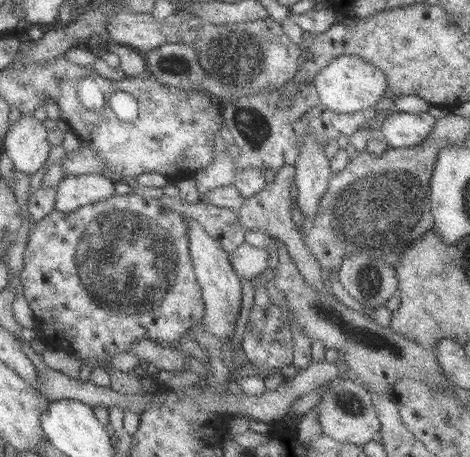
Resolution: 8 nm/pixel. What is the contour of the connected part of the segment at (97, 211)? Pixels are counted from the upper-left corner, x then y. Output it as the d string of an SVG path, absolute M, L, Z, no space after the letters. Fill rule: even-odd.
M130 192L127 195L115 194L108 199L98 200L69 213L55 210L38 220L24 251L24 266L20 272L20 282L24 286L23 295L34 312L37 328L44 334L43 341L46 346L64 350L75 359L81 360L81 364L95 366L95 364L110 364L105 358L110 358L119 352L128 352L132 344L140 340L178 342L184 339L186 330L204 318L206 312L202 290L195 276L193 261L190 257L186 218L175 211L162 208L159 199L149 198L147 200L147 198Z

